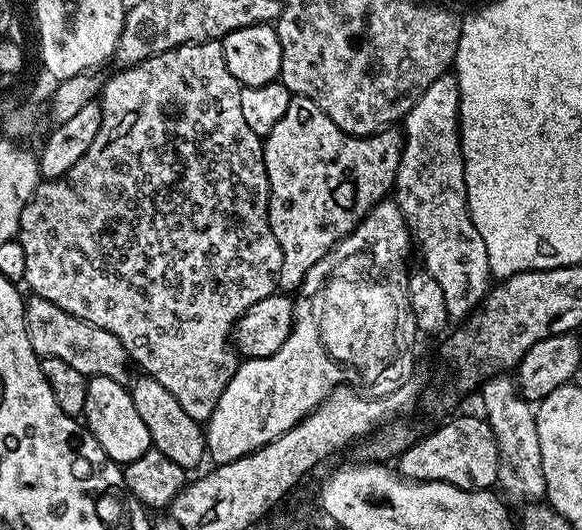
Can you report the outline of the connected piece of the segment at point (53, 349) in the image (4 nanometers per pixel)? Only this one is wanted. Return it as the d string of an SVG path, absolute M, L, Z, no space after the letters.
M36 295L30 296L25 303L27 319L27 335L31 339L31 347L35 347L40 358L63 359L63 363L75 367L86 379L91 377L110 377L122 383L131 377L131 358L123 343L111 335L111 331L103 331L103 327L95 327Z

